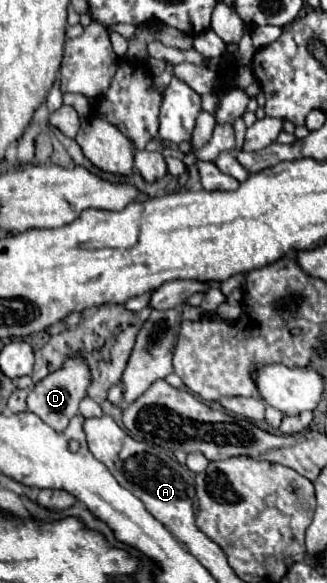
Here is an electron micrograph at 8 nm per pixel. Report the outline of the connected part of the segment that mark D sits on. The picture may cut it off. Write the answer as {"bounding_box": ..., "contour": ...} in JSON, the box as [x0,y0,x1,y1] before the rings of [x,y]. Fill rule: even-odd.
{"bounding_box":[27,359,89,433],"contour":[[[67,359],[63,369],[47,375],[41,383],[35,385],[35,389],[27,397],[29,411],[33,411],[41,421],[45,421],[49,427],[53,427],[57,433],[63,433],[69,425],[69,421],[77,415],[79,401],[87,395],[89,385],[89,367],[81,359]]]}

